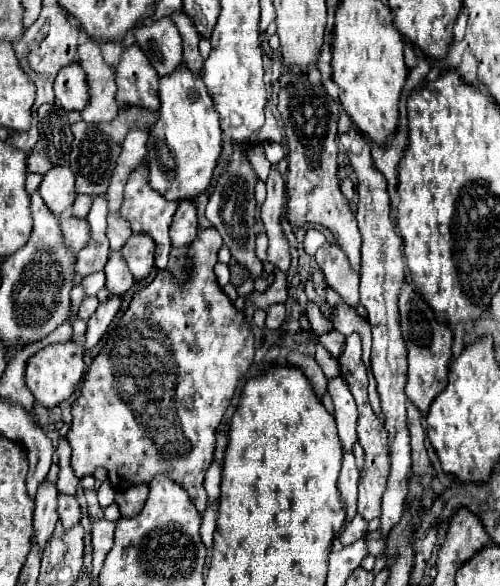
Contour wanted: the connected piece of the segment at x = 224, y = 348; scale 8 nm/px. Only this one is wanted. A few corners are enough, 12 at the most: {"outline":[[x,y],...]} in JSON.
{"outline":[[200,230],[134,294],[72,404],[72,468],[162,474],[204,514],[252,330]]}

